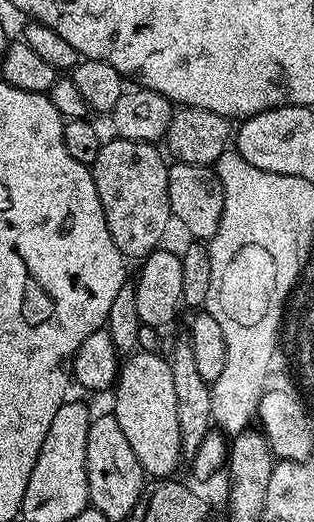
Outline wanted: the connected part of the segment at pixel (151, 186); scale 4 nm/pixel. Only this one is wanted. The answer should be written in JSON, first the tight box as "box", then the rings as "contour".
{"box":[92,137,170,261],"contour":[[[117,137],[103,142],[92,174],[100,205],[104,209],[104,221],[116,249],[130,261],[141,261],[153,251],[159,250],[164,225],[170,217],[168,201],[168,163],[162,160],[159,149],[153,143],[128,141]]]}

